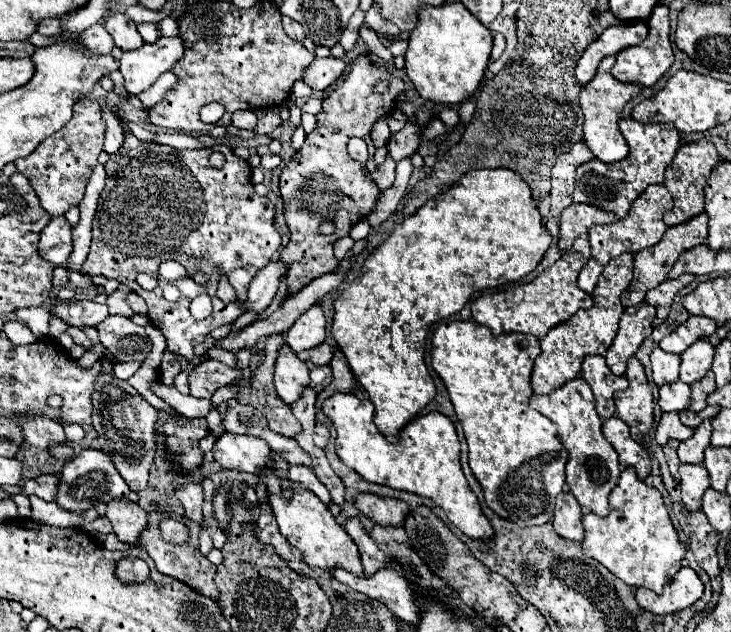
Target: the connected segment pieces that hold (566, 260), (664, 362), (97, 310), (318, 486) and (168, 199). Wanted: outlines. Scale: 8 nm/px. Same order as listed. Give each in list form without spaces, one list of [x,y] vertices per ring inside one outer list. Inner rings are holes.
[[[578,237],[574,245],[544,273],[540,273],[534,281],[522,283],[504,291],[484,293],[472,303],[472,319],[480,325],[486,325],[494,331],[494,335],[500,333],[530,333],[538,339],[542,339],[552,327],[560,325],[562,321],[570,319],[578,309],[590,309],[592,297],[578,289],[576,277],[580,269],[590,259],[590,245],[588,237]]]
[[[656,347],[650,355],[650,361],[652,361],[652,377],[654,377],[654,383],[658,387],[678,379],[680,355],[668,353],[668,351],[662,351],[660,347]]]
[[[74,299],[70,303],[62,303],[54,307],[56,315],[74,327],[96,327],[108,317],[108,307],[100,305],[96,301],[86,301],[86,299]]]
[[[290,467],[288,477],[290,477],[290,481],[300,483],[302,489],[314,493],[324,505],[330,505],[330,501],[332,501],[332,499],[330,499],[330,493],[328,493],[326,487],[318,481],[318,477],[314,475],[312,469],[308,469],[308,467]]]
[[[126,131],[126,141],[124,141],[124,145],[120,147],[120,151],[116,151],[116,153],[110,155],[108,163],[104,165],[104,169],[106,169],[106,175],[108,175],[108,177],[106,177],[106,185],[104,185],[104,189],[102,189],[102,193],[100,193],[98,209],[96,209],[96,215],[94,215],[94,221],[92,221],[92,245],[90,245],[88,259],[86,259],[86,263],[82,265],[82,273],[86,273],[86,275],[102,275],[102,277],[106,277],[106,279],[116,279],[118,283],[124,283],[132,293],[138,293],[138,295],[146,301],[146,305],[148,305],[148,313],[146,313],[146,317],[150,319],[150,323],[152,323],[154,327],[158,327],[158,329],[162,331],[162,335],[166,337],[168,349],[174,351],[174,353],[178,353],[180,357],[192,361],[192,359],[196,357],[196,355],[194,355],[194,343],[196,343],[196,341],[206,339],[208,333],[210,333],[212,329],[220,327],[220,325],[234,323],[234,321],[244,313],[244,311],[242,311],[242,299],[246,299],[246,291],[248,291],[250,281],[252,281],[254,275],[256,275],[256,273],[258,273],[258,271],[260,271],[260,269],[262,269],[262,267],[264,267],[264,265],[274,257],[274,253],[278,251],[278,247],[280,247],[280,233],[274,229],[274,205],[272,205],[272,201],[270,201],[268,197],[260,197],[260,195],[256,195],[254,185],[250,183],[250,175],[252,175],[250,165],[248,165],[244,159],[236,157],[234,151],[232,151],[230,147],[226,147],[226,145],[216,144],[213,147],[194,149],[194,151],[188,151],[188,149],[178,151],[178,149],[172,149],[172,147],[166,147],[166,145],[156,145],[156,143],[144,143],[144,141],[138,141],[132,133]],[[216,150],[220,151],[220,153],[226,157],[226,163],[222,165],[222,169],[212,167],[210,161],[208,161],[210,155],[212,155]],[[164,259],[174,259],[174,261],[178,261],[180,265],[186,267],[188,273],[192,273],[192,271],[196,271],[196,269],[202,271],[202,273],[208,273],[208,275],[210,275],[210,283],[208,283],[208,285],[198,285],[198,283],[194,283],[190,277],[176,279],[174,285],[180,289],[180,299],[178,299],[176,303],[166,301],[166,299],[162,297],[162,289],[160,289],[160,287],[154,289],[152,293],[150,293],[150,291],[144,291],[144,289],[138,289],[138,285],[136,285],[136,281],[134,281],[136,275],[138,275],[138,273],[152,273],[152,275],[158,275],[158,265],[160,265]],[[218,271],[224,271],[224,275],[228,277],[230,285],[234,287],[234,291],[236,291],[236,303],[222,303],[222,301],[216,297],[216,287],[218,287],[218,281],[220,281],[220,273],[218,273]],[[202,293],[208,293],[208,295],[212,297],[214,311],[212,311],[212,315],[206,317],[204,321],[196,321],[196,319],[190,315],[188,305],[190,305],[190,301],[192,301],[194,297],[198,297],[198,295],[202,295]]]

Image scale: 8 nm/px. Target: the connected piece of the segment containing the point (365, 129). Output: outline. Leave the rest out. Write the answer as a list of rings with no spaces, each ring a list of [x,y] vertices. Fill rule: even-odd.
[[[358,55],[356,61],[352,63],[352,71],[348,73],[348,77],[344,79],[342,85],[338,85],[324,101],[322,101],[322,111],[316,115],[316,129],[312,133],[306,135],[306,141],[304,145],[290,157],[290,161],[286,163],[286,167],[282,169],[282,175],[280,175],[280,193],[282,193],[282,199],[284,199],[284,215],[286,215],[286,225],[290,229],[290,243],[284,247],[284,251],[280,253],[280,261],[288,265],[288,273],[286,273],[286,279],[288,279],[288,287],[290,291],[300,291],[304,285],[308,285],[312,279],[320,277],[320,275],[326,275],[330,273],[334,267],[336,267],[336,257],[334,257],[334,241],[340,239],[340,237],[346,237],[352,229],[352,225],[356,225],[360,219],[364,219],[372,209],[374,209],[374,203],[380,195],[378,187],[374,185],[374,181],[370,179],[370,173],[376,169],[376,163],[374,163],[374,145],[370,141],[370,129],[372,125],[380,119],[380,117],[388,117],[394,107],[396,107],[396,97],[404,91],[404,81],[392,73],[386,73],[386,71],[380,71],[372,65],[372,61],[368,59],[368,55]],[[380,79],[386,79],[390,81],[390,89],[384,93],[384,95],[378,95],[374,93],[374,83],[380,81]],[[350,137],[362,137],[366,139],[368,143],[368,149],[370,149],[370,159],[362,165],[358,161],[354,161],[348,151],[346,151],[346,145],[348,145],[348,139]],[[326,219],[332,219],[336,223],[336,233],[324,237],[318,233],[318,225]]]

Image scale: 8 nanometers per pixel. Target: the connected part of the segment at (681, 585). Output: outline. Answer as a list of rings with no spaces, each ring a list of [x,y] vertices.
[[[682,567],[678,575],[674,575],[674,579],[666,583],[662,595],[656,595],[650,589],[639,587],[635,591],[635,599],[636,603],[646,611],[664,615],[664,613],[676,613],[690,607],[702,597],[702,591],[704,585],[696,575],[696,571],[690,567]]]

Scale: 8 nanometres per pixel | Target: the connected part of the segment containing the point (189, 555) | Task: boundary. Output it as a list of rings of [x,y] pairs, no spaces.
[[[158,510],[150,512],[150,515],[148,515],[148,529],[142,533],[142,543],[140,543],[140,547],[148,551],[148,555],[152,557],[152,561],[156,563],[156,569],[158,569],[160,573],[170,575],[170,577],[174,577],[174,579],[186,583],[188,587],[192,587],[192,589],[198,591],[200,595],[206,595],[206,597],[218,601],[218,587],[216,587],[216,583],[214,583],[216,567],[198,551],[201,526],[184,516],[181,518],[181,516],[177,514],[169,514],[171,518],[180,522],[182,520],[190,532],[188,543],[184,543],[184,545],[170,545],[170,543],[166,543],[166,541],[162,539],[162,533],[160,533],[160,521],[165,518],[164,514],[165,513]]]

